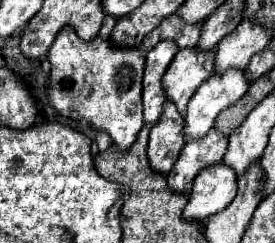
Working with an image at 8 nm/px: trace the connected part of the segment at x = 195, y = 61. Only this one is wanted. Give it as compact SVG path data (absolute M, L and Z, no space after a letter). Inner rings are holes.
M184 48L178 50L172 64L168 66L162 78L162 88L166 98L176 104L180 114L186 114L186 104L196 88L212 76L212 54L214 50L196 54L194 48Z

